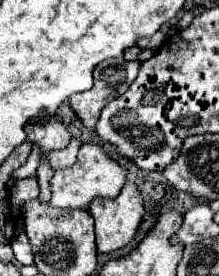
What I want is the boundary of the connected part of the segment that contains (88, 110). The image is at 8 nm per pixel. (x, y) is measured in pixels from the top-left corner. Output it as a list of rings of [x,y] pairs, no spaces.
[[[107,60],[99,64],[99,70],[93,72],[93,88],[75,94],[69,98],[73,112],[79,116],[85,128],[93,130],[99,118],[99,112],[107,102],[117,98],[121,92],[129,90],[131,82],[135,80],[139,70],[139,60],[125,62],[125,60]]]

